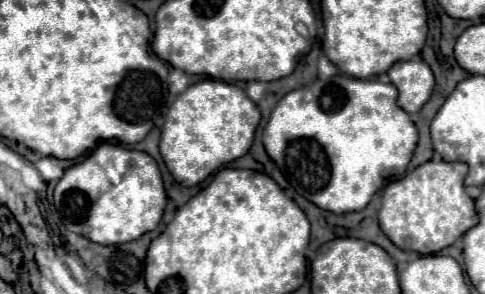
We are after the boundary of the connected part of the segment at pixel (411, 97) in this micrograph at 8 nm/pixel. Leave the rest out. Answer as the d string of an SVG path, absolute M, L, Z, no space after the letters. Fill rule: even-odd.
M411 59L395 63L387 73L391 83L399 89L399 107L407 113L419 113L435 87L431 67L423 59Z

